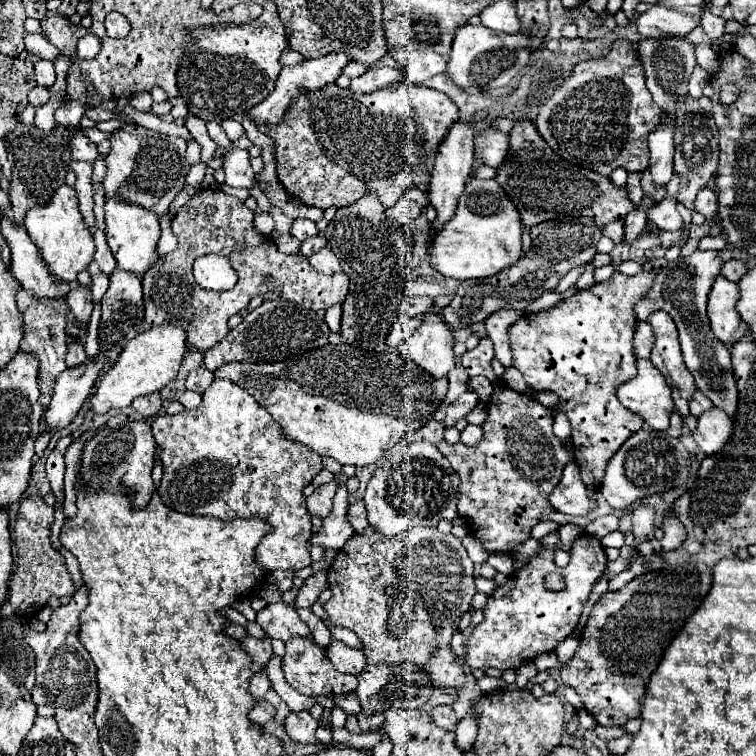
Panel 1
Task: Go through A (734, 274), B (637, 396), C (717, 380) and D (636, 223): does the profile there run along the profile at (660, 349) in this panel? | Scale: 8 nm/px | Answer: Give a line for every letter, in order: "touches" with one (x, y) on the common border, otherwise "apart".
A: apart
B: touches (665, 379)
C: touches (678, 340)
D: apart

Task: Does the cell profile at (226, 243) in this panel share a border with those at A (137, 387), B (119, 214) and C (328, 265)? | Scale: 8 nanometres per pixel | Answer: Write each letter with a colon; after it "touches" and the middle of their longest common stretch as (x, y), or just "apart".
A: touches (176, 324)
B: touches (151, 266)
C: touches (320, 271)

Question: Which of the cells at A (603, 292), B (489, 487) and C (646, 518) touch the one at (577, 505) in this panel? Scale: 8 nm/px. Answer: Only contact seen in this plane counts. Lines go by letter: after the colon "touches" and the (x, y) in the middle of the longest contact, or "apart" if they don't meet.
A: touches (581, 479)
B: touches (557, 484)
C: apart

